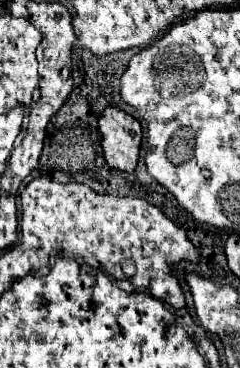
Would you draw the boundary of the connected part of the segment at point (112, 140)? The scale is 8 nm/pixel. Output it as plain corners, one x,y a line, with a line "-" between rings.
106,107
98,117
100,145
110,167
132,173
138,163
142,127
140,123
118,107

